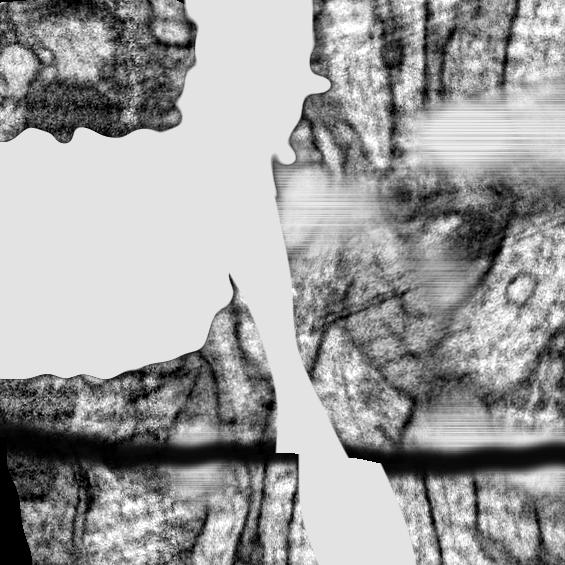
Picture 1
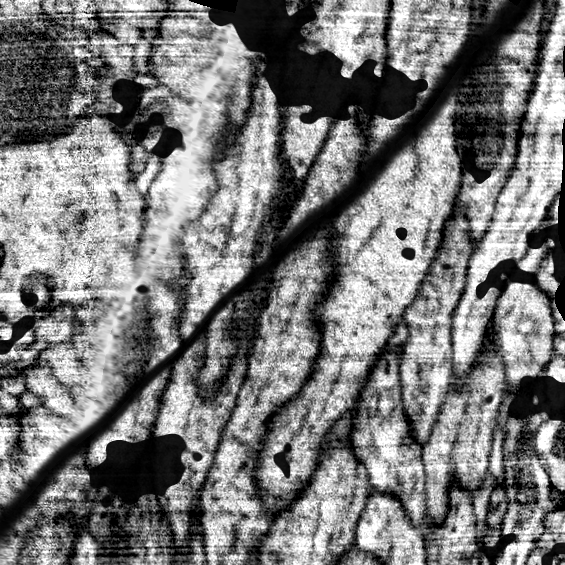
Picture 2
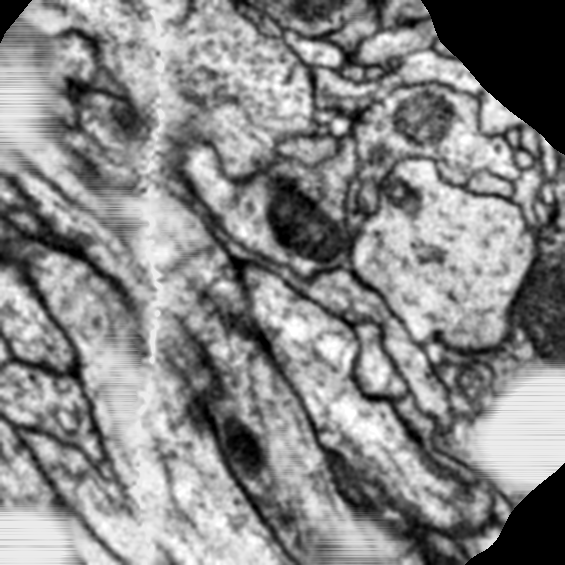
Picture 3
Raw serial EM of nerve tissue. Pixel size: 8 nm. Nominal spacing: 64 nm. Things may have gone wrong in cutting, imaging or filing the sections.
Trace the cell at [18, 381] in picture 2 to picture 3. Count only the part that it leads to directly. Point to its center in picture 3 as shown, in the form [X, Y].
[340, 126]

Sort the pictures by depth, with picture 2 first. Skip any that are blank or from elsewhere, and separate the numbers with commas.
2, 3, 1

